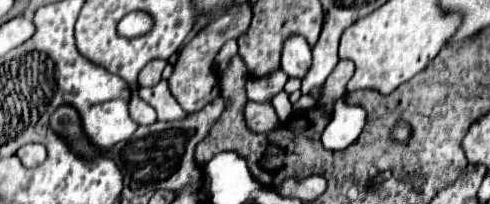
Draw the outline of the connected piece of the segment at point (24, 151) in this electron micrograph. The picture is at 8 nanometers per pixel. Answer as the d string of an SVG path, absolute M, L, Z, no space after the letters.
M25 144L17 150L17 156L25 168L35 168L47 158L47 150L43 144Z

